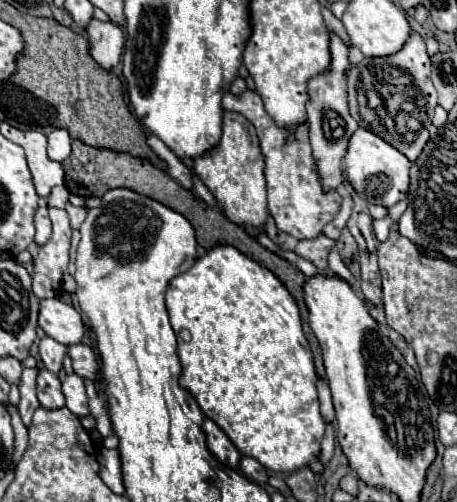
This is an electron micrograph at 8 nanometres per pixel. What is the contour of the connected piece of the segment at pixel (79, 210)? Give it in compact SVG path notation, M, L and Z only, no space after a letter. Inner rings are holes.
M66 205L66 211L68 211L68 215L70 215L70 225L72 225L72 229L78 229L80 225L82 225L82 221L86 219L86 213L88 213L88 207L86 205L82 205L82 207L74 207L74 205Z

